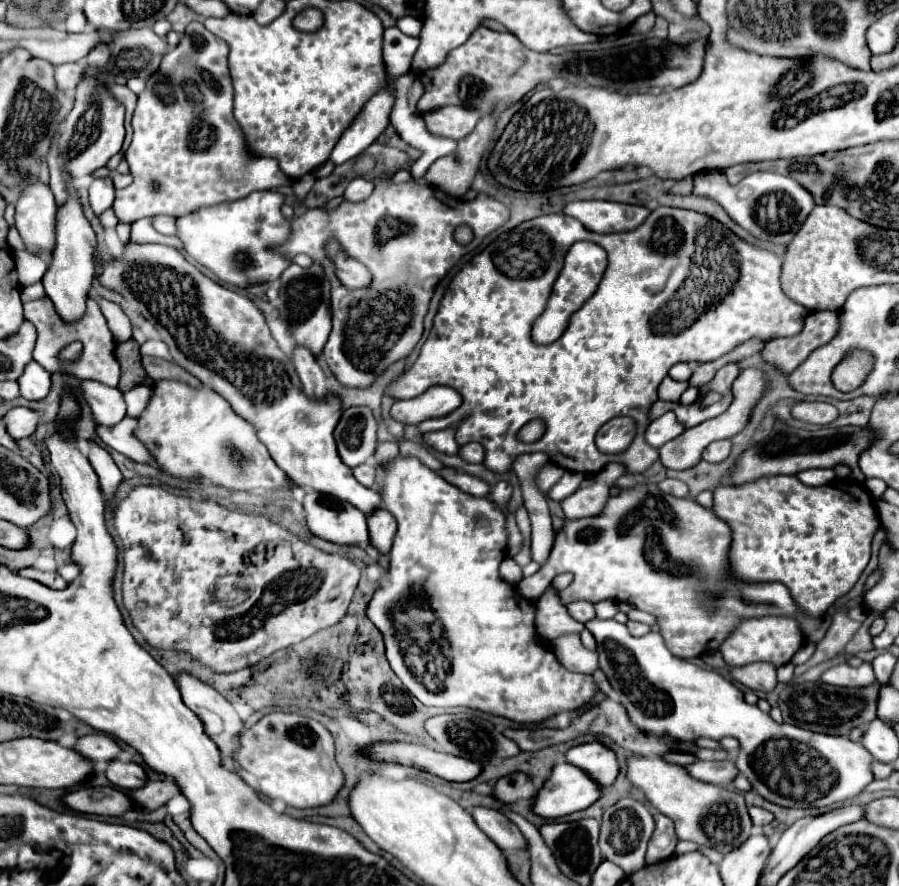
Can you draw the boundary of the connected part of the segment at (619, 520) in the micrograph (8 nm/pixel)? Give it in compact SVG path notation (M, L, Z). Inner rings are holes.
M636 484L634 488L622 488L618 496L610 498L600 516L566 520L564 530L556 536L548 564L523 578L517 591L526 599L539 597L554 576L572 572L574 582L560 592L562 604L576 600L592 604L600 600L632 602L638 610L658 618L660 634L668 650L678 658L700 656L712 648L714 640L714 650L718 650L736 624L746 618L788 616L800 624L806 638L822 638L830 628L830 616L804 616L784 584L744 582L730 574L730 542L732 530L712 510L690 498L672 498L660 492L656 484ZM704 596L714 598L710 606L702 602Z

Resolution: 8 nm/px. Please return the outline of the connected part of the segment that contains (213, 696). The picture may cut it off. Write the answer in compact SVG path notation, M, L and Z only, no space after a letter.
M180 672L178 676L176 676L176 680L178 680L178 688L180 688L180 692L182 692L182 698L184 698L184 704L202 720L202 724L204 724L204 732L216 742L216 746L220 748L220 752L222 752L222 758L224 760L228 760L228 758L232 758L234 756L234 750L236 750L236 746L234 746L234 736L242 730L242 720L240 720L240 716L236 714L236 710L232 708L232 704L220 694L220 692L216 692L212 686L208 686L206 682L202 682L202 680L198 680L196 676L192 676L192 674L188 674L188 672Z

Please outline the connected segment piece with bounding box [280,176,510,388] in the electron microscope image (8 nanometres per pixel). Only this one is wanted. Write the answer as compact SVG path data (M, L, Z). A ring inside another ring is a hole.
M384 176L376 182L372 196L366 198L364 202L358 202L358 204L342 202L334 210L312 208L306 214L302 214L300 218L292 218L290 220L292 234L290 234L288 242L280 246L280 252L288 254L288 256L296 256L300 252L308 254L312 260L318 260L324 266L324 270L332 282L332 298L330 298L332 332L330 332L330 338L322 350L322 356L324 356L328 368L334 372L334 376L344 386L366 388L376 380L376 376L386 366L408 356L422 336L422 330L424 330L422 320L428 312L428 304L434 294L436 284L428 284L428 280L432 280L432 278L442 280L448 274L448 270L464 254L472 252L484 240L484 236L498 230L508 218L510 218L508 206L490 198L488 194L480 194L472 202L466 202L460 198L452 198L432 186L422 186L414 178L408 182L394 184L388 176ZM460 224L470 226L474 232L474 240L466 246L462 246L454 240L454 230ZM328 240L336 240L350 258L362 262L372 274L372 284L358 288L358 290L350 290L350 288L342 286L342 282L335 276L332 262L326 256Z

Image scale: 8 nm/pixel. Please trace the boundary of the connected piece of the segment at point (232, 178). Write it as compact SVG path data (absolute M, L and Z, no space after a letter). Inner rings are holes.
M202 22L188 24L186 38L162 58L158 72L148 78L146 90L138 96L138 106L132 118L134 138L126 152L134 182L124 190L116 190L114 202L120 222L134 224L140 218L158 214L180 218L192 214L192 210L200 210L200 206L216 206L220 202L240 200L254 190L272 190L291 184L276 160L254 156L248 150L244 132L232 114L232 100L234 88L228 70L228 44L208 32ZM154 180L160 184L158 190L152 188Z

